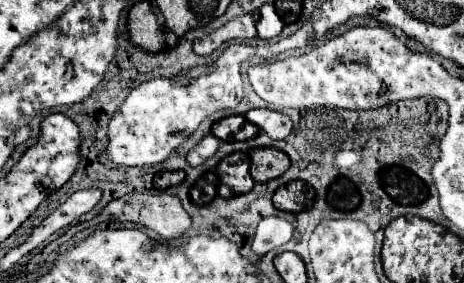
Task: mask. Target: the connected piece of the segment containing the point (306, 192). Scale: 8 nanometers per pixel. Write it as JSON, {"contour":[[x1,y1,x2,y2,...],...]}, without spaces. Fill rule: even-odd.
{"contour":[[290,181,276,189,272,203,276,209,300,213,314,203,314,197,316,197,316,191,312,189,312,185,308,185,304,181]]}

